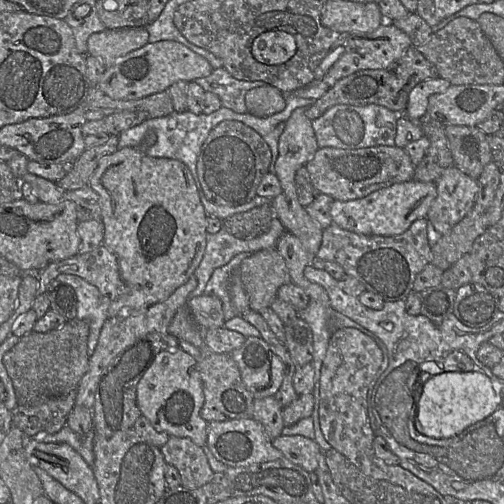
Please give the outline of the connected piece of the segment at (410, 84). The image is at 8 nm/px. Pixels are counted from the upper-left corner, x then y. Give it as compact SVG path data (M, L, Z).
M413 45L385 69L367 69L357 71L338 80L319 99L306 108L305 115L310 120L322 116L329 108L338 104L367 105L376 104L398 114L404 114L409 94L420 82L437 78L436 67L426 59Z

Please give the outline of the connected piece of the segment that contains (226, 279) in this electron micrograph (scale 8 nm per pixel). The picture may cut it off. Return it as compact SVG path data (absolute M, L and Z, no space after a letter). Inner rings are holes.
M243 252L235 255L226 265L214 270L205 286L204 294L214 295L221 301L225 321L237 316L229 296L230 278L238 273L241 262L251 254Z

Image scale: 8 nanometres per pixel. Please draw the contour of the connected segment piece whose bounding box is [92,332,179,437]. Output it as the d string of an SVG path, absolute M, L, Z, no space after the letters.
M152 332L136 339L122 350L102 372L95 393L92 409L93 431L104 437L111 437L119 431L134 427L136 420L142 415L137 405L137 385L153 363L157 354L164 350L179 347L178 339L169 333Z

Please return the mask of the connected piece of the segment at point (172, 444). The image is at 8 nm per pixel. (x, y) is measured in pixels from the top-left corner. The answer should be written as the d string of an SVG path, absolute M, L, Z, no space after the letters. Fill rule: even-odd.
M170 436L160 447L167 465L174 466L180 476L181 485L185 488L196 489L207 484L213 478L204 450L189 438Z

